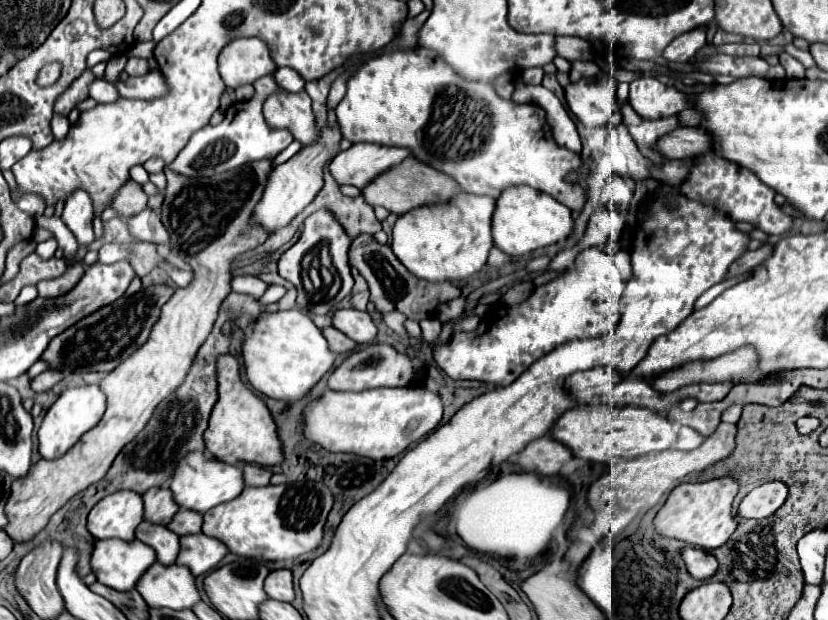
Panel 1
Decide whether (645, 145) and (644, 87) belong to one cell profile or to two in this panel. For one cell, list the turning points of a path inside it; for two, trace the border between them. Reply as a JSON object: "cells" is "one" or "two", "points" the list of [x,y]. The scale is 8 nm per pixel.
{"cells":"two","points":[[628,103],[643,120],[660,120],[661,118],[677,115]]}

